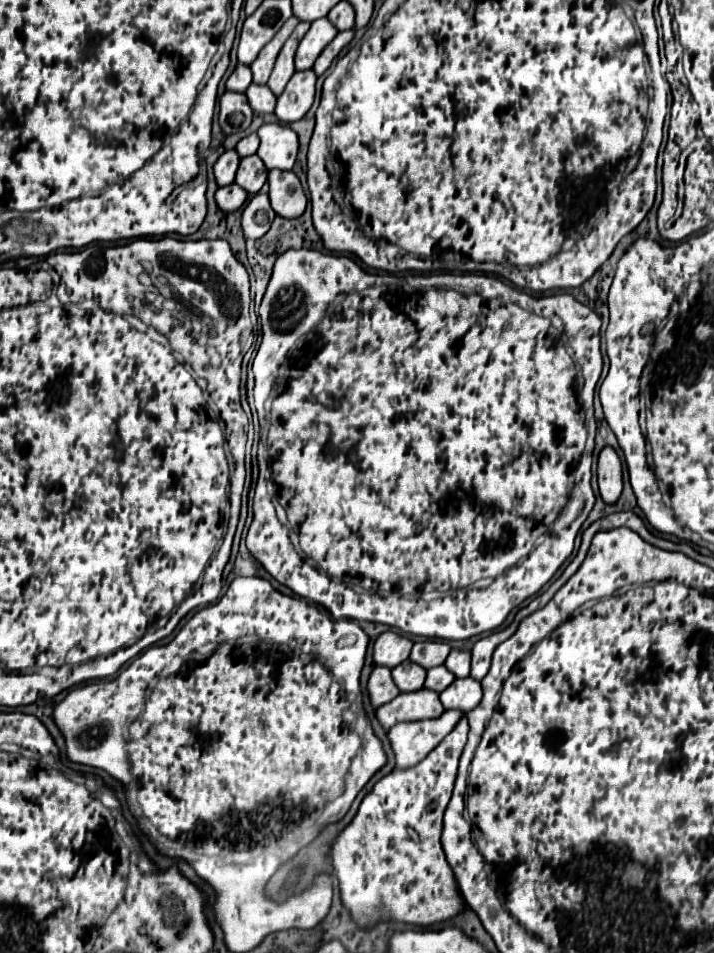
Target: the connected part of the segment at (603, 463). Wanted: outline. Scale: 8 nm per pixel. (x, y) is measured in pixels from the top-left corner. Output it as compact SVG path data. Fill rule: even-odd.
M603 447L599 453L597 461L597 483L599 483L599 493L605 503L615 503L621 495L623 481L621 481L621 459L615 453L613 447Z

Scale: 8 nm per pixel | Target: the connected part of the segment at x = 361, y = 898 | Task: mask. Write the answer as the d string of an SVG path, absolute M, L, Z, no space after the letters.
M461 717L455 729L419 765L393 769L377 781L361 801L353 821L333 839L329 855L339 879L341 903L359 929L389 921L427 927L465 911L467 905L441 849L441 829L467 731L467 717Z

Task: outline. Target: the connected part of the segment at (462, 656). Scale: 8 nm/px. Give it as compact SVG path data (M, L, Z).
M453 649L445 661L445 667L455 675L455 677L467 677L469 675L469 663L471 655L467 651Z

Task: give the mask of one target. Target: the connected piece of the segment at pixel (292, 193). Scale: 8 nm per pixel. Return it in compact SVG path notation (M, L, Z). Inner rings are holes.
M269 171L269 199L277 215L285 219L301 217L305 211L305 191L293 171Z

